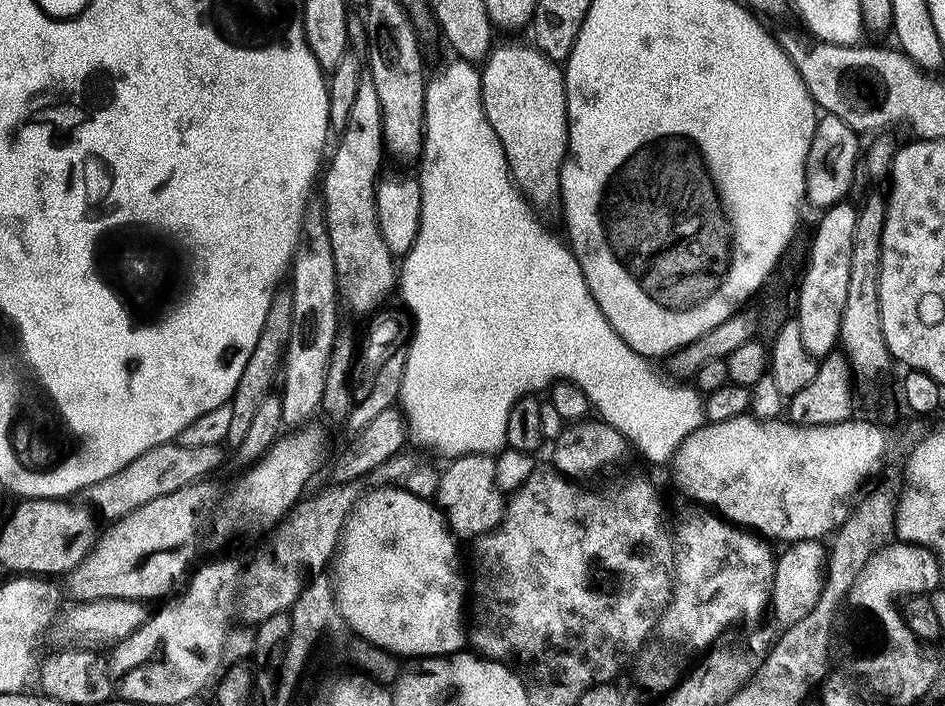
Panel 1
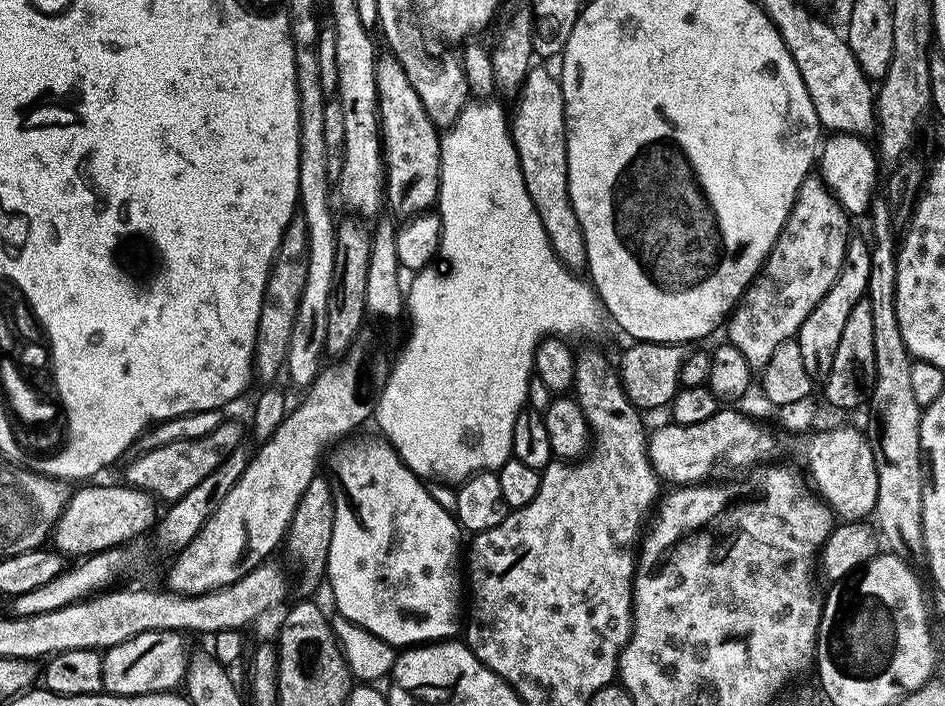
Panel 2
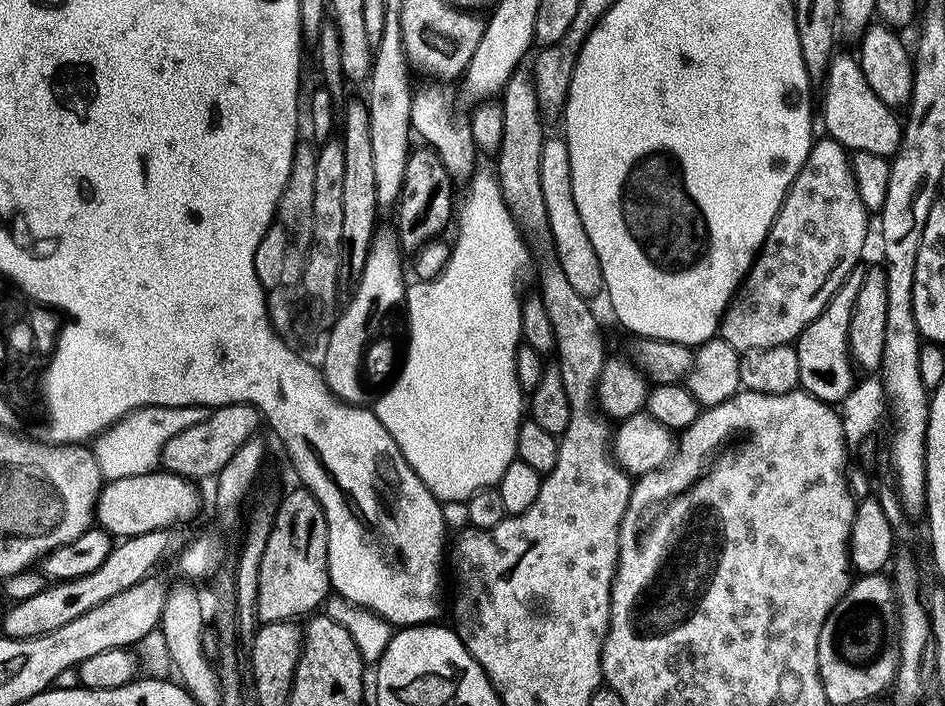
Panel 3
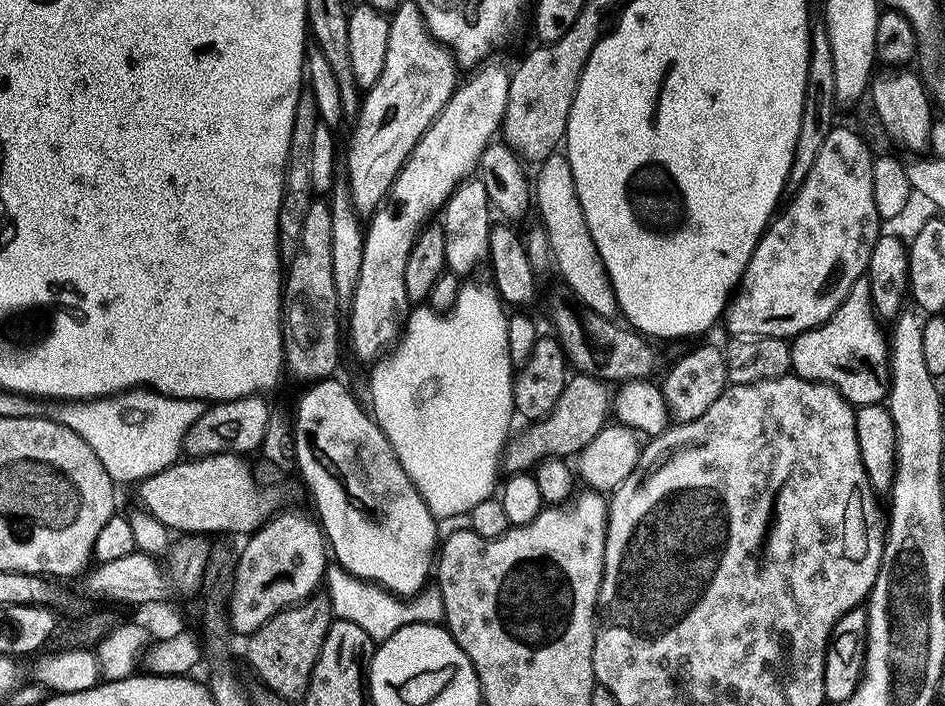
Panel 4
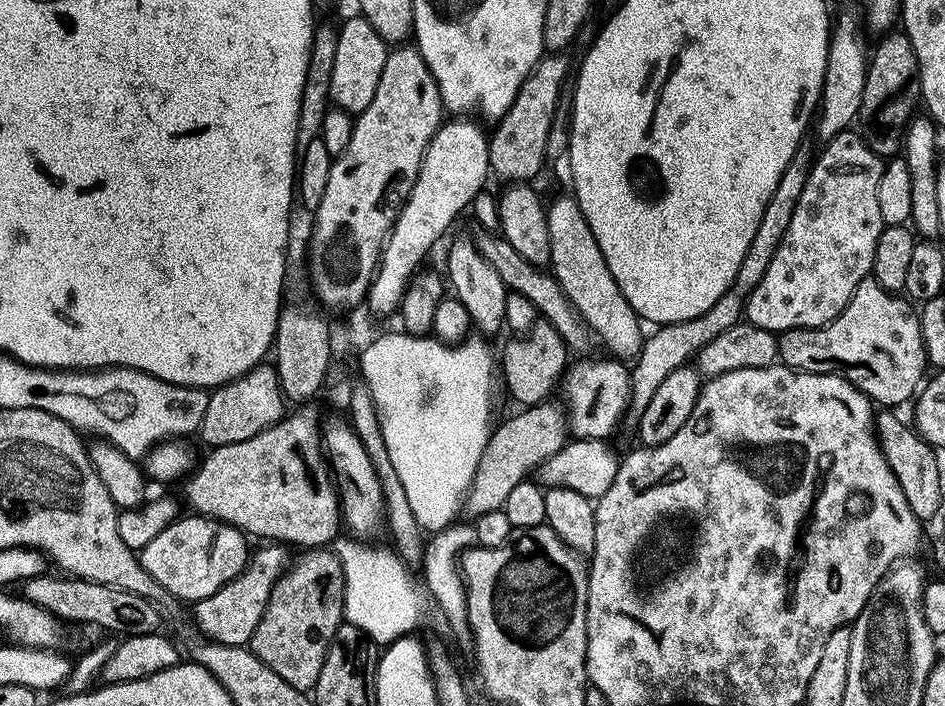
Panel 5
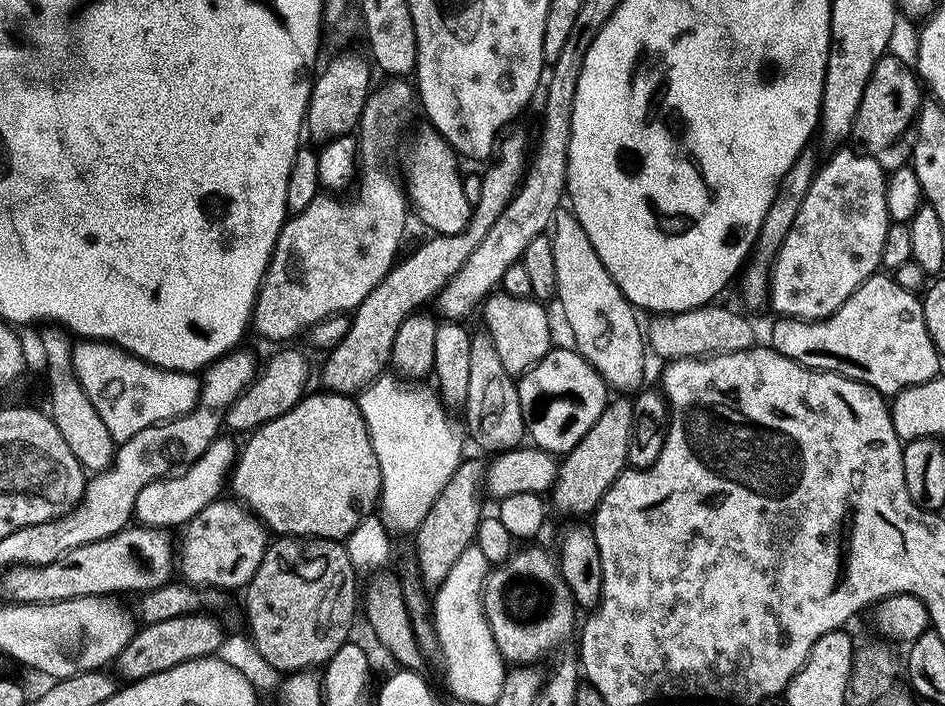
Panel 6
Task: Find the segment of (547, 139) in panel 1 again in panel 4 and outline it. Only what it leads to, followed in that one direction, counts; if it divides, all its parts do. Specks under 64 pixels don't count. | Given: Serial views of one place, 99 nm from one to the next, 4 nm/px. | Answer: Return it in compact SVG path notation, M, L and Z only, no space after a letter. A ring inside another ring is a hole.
M567 155L548 156L539 161L537 168L540 169L536 172L536 182L534 178L534 208L535 211L536 208L540 211L539 223L546 230L555 271L560 271L565 286L580 299L577 301L589 312L611 317L617 311L616 295L606 266L602 262L602 254L598 254L598 246L594 246L594 238L590 238L590 226L586 226L582 202L578 202L574 170L570 170Z

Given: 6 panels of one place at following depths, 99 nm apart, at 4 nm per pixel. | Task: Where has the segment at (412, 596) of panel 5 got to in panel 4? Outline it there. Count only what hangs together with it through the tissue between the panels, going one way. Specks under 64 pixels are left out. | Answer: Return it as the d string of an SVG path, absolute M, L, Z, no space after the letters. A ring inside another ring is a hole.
M332 562L325 568L324 586L326 595L331 602L333 615L340 620L354 622L366 633L370 634L374 642L386 640L395 630L401 629L404 625L410 624L436 624L444 620L444 599L441 598L439 587L427 587L424 592L410 599L393 596L391 592L385 591L384 588L376 584L371 584L368 581L358 580L350 575L340 564Z

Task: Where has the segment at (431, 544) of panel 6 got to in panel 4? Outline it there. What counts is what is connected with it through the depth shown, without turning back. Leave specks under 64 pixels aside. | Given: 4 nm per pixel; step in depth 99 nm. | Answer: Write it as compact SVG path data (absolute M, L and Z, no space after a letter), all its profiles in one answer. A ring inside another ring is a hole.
M579 374L569 375L564 383L562 394L550 410L550 414L542 420L529 423L525 432L511 437L504 446L502 468L505 473L526 472L535 468L540 460L547 456L563 458L575 457L604 429L610 420L610 388L603 380L595 380L593 376Z

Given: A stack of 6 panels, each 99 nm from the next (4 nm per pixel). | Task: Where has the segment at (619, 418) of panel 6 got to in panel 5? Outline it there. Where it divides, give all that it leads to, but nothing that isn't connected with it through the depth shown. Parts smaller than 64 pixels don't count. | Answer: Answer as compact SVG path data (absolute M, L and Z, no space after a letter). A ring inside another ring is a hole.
M808 142L801 143L796 152L790 158L778 186L774 186L774 194L770 194L770 202L762 214L762 222L758 222L758 230L754 230L754 242L750 242L750 247L745 258L742 260L735 282L726 292L718 298L718 302L706 310L705 314L698 318L683 320L682 323L665 324L657 327L652 336L645 339L640 353L635 357L633 366L629 371L631 378L631 398L628 401L628 408L625 412L625 425L632 428L637 427L650 404L650 399L654 398L654 393L663 379L668 378L674 369L687 365L700 352L702 346L711 339L722 334L723 330L728 330L741 321L744 307L747 304L748 296L753 292L754 286L762 280L762 275L766 272L766 267L770 264L770 259L774 256L775 250L782 242L786 230L790 226L790 218L794 218L794 206L798 206L798 198L802 198L802 186L806 186L808 170L814 159L814 148Z

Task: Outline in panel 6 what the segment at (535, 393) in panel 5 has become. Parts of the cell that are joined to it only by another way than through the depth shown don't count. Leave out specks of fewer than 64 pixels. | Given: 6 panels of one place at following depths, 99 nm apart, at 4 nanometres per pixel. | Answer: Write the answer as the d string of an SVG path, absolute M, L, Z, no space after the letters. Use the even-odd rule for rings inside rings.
M496 290L483 301L482 310L483 308L483 327L488 332L490 338L493 339L494 347L498 350L499 361L502 362L502 365L504 365L512 377L519 378L522 373L535 366L554 347L552 324L548 321L547 310L544 309L547 307L541 301L527 296L511 296L506 291Z

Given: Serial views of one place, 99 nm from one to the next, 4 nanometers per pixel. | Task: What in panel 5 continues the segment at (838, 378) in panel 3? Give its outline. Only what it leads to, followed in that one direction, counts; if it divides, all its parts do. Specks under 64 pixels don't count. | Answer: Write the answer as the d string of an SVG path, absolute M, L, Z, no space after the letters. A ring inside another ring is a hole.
M871 278L858 282L858 290L854 290L847 306L823 328L795 328L779 333L778 339L779 363L798 372L832 372L835 376L846 378L876 406L896 406L894 404L904 404L908 399L909 403L925 379L926 357L919 315L907 299L886 291Z

